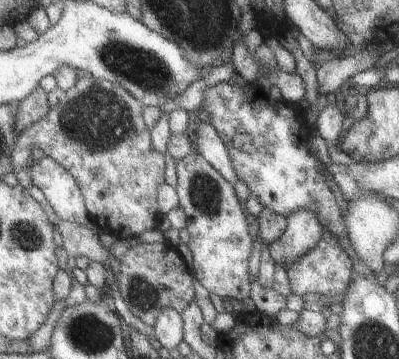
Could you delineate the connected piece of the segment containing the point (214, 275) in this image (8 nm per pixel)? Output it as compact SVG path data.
M195 150L175 162L175 177L178 205L186 216L188 242L184 256L189 273L210 294L239 301L251 296L248 258L253 241L244 219L244 206L232 184L226 182Z

